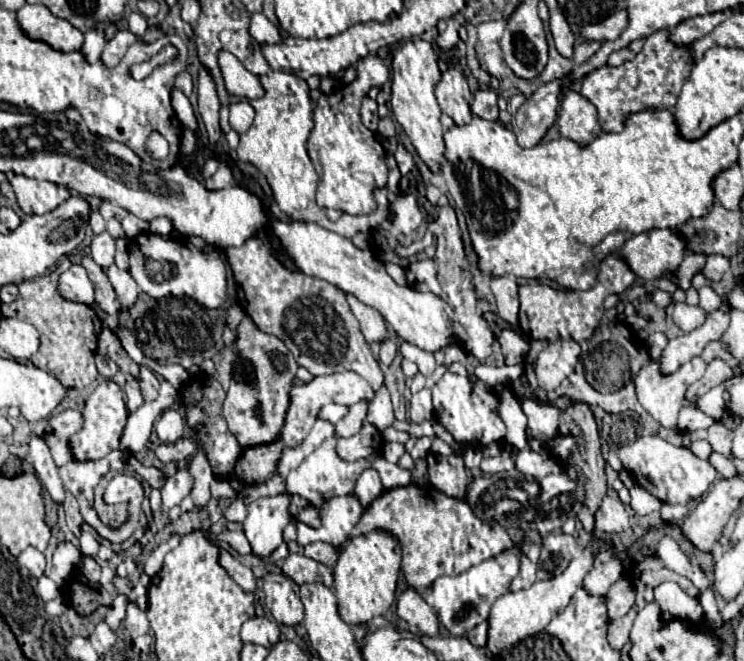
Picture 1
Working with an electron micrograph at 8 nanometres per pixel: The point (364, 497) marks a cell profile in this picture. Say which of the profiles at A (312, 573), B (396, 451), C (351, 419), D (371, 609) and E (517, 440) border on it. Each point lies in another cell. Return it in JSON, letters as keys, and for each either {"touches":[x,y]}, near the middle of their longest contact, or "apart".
{"A":"apart","B":"apart","C":"apart","D":"apart","E":"apart"}

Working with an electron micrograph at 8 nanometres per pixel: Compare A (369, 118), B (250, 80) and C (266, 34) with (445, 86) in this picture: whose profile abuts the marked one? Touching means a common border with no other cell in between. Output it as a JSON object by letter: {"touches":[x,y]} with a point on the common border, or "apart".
{"A":"apart","B":"apart","C":"apart"}

